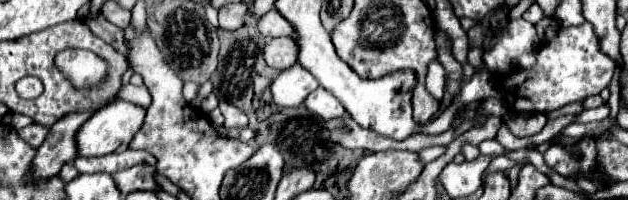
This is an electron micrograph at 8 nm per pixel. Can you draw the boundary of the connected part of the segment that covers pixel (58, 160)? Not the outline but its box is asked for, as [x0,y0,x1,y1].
[33,111,95,179]

